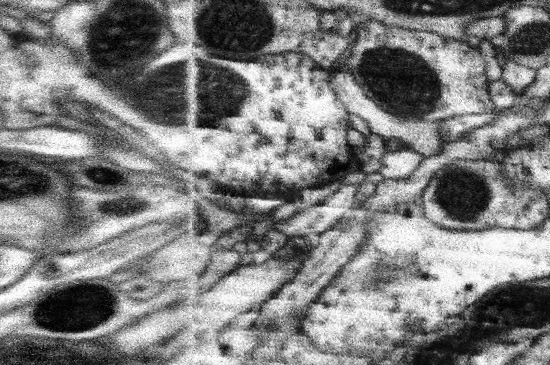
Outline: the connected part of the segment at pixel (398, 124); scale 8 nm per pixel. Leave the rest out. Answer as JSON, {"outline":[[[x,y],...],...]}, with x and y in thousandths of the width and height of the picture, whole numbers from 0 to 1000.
{"outline":[[[611,192],[611,200],[602,208],[602,238],[611,249],[615,268],[631,290],[631,304],[658,323],[669,340],[675,364],[689,367],[702,384],[725,378],[742,405],[769,422],[773,430],[795,425],[815,392],[802,367],[802,334],[807,329],[742,329],[698,301],[687,279],[665,258],[664,241],[647,225],[645,208],[638,197]]]}

